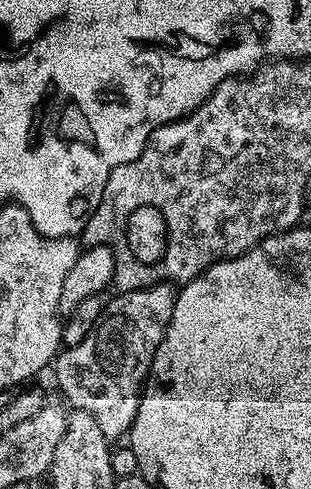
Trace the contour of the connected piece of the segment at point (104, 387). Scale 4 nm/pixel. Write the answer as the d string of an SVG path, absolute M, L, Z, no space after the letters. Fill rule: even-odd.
M165 282L113 295L94 330L78 346L61 351L54 361L56 384L63 399L72 403L73 409L93 415L110 442L123 441L132 429L152 359L174 314L176 294L177 289Z

